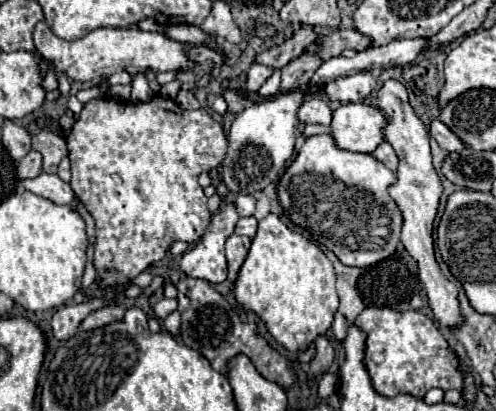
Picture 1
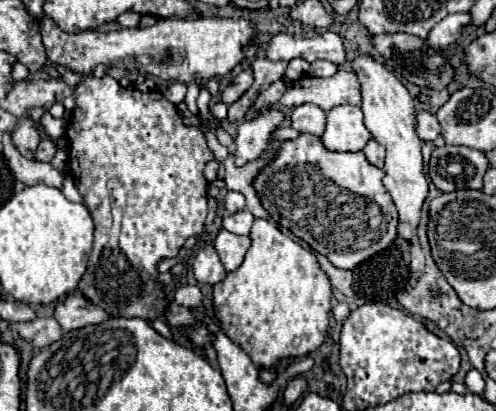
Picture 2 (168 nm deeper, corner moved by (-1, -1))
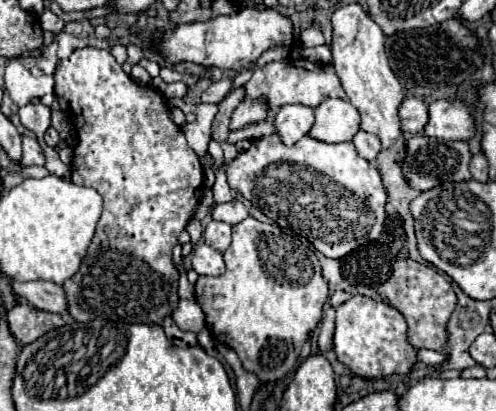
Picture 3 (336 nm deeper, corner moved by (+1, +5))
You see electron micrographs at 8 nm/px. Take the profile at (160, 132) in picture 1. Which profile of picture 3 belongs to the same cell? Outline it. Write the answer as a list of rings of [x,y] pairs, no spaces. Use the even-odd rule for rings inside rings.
[[[95,47],[75,49],[71,57],[59,61],[53,79],[55,95],[69,101],[77,131],[71,179],[77,185],[93,187],[103,195],[103,215],[89,251],[83,257],[79,271],[63,283],[69,315],[79,323],[105,319],[115,323],[161,325],[179,303],[179,271],[173,265],[171,249],[175,247],[179,233],[193,219],[195,207],[203,197],[201,161],[187,145],[181,127],[171,121],[165,97],[149,85],[135,83],[109,51]]]

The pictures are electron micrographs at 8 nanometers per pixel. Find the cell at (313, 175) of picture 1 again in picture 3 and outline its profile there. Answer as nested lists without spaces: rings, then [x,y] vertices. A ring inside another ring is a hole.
[[[277,135],[261,137],[233,159],[227,181],[285,233],[305,237],[325,257],[341,259],[383,231],[387,191],[377,167],[359,157],[351,141],[331,145],[305,135],[293,147],[285,147]]]

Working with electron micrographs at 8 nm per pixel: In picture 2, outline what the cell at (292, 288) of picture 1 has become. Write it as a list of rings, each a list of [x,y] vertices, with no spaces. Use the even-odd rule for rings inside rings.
[[[255,219],[249,237],[251,247],[247,249],[243,265],[237,271],[227,273],[223,283],[213,287],[213,305],[217,309],[223,333],[239,343],[257,367],[271,367],[279,359],[303,357],[325,341],[333,289],[327,273],[319,267],[317,257],[309,249],[295,243],[289,235],[285,235],[273,221]]]

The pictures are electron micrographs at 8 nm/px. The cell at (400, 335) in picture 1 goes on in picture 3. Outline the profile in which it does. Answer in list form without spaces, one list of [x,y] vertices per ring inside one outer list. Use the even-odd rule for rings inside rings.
[[[353,295],[349,301],[337,307],[333,353],[353,375],[363,379],[375,379],[389,373],[407,373],[415,363],[415,349],[407,343],[405,317],[383,301],[371,297]]]

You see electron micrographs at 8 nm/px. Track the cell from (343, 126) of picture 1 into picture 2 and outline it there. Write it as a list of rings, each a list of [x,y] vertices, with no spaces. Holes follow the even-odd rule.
[[[333,107],[327,113],[327,129],[321,141],[329,151],[363,151],[363,147],[371,141],[371,133],[363,123],[361,107]]]

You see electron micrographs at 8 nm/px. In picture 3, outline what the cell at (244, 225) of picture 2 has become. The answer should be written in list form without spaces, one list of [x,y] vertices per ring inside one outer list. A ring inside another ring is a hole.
[[[233,199],[229,203],[215,205],[213,211],[211,211],[211,217],[215,221],[223,221],[223,223],[229,223],[229,225],[235,225],[235,223],[243,221],[247,215],[249,215],[247,207],[241,201],[237,201],[237,199]]]

